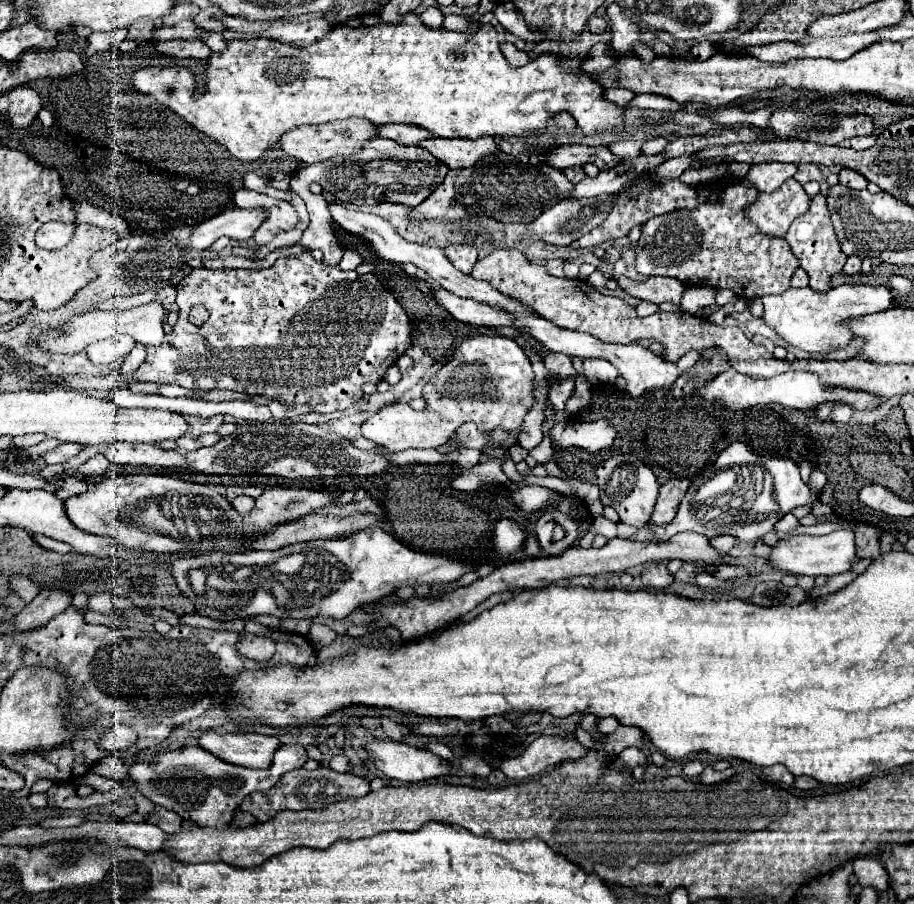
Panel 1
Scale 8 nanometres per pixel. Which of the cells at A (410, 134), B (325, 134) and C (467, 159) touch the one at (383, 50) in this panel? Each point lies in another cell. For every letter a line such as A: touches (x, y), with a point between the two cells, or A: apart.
A: touches (409, 124)
B: touches (326, 122)
C: touches (464, 137)

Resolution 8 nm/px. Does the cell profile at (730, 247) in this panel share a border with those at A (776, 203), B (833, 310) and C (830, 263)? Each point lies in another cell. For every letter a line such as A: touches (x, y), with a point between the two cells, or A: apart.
A: touches (755, 223)
B: touches (776, 294)
C: touches (792, 251)

